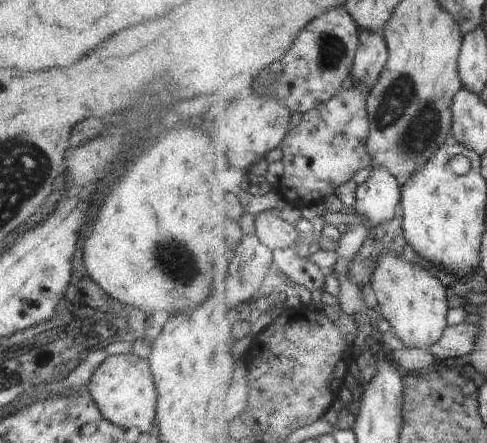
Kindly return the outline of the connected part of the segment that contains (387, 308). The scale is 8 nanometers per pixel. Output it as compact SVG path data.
M385 252L377 260L373 274L374 297L382 317L388 319L397 336L407 348L429 349L444 338L448 330L449 294L447 287L437 277L420 265L405 260L401 254Z

